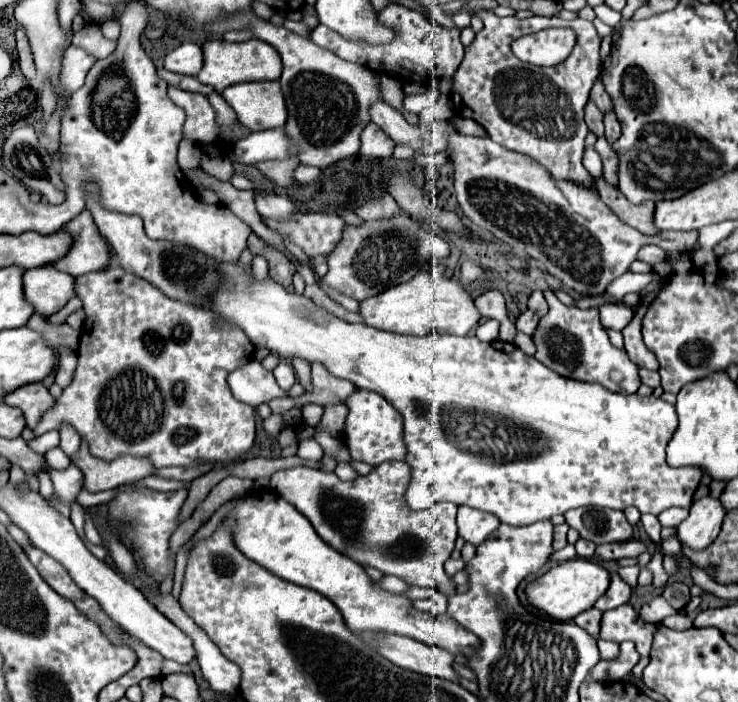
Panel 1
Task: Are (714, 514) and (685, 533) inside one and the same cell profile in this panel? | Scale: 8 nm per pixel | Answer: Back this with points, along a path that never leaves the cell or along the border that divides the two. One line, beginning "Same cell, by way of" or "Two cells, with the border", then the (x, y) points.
Same cell, by way of (714, 518)

